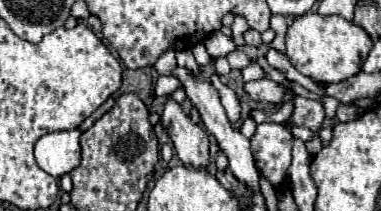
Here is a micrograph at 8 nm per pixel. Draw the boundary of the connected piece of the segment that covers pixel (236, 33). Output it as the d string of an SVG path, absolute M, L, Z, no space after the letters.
M237 16L237 18L235 18L231 30L233 30L233 42L235 42L235 46L243 46L243 44L245 44L245 40L243 40L243 32L249 30L247 22L243 20L243 16Z

